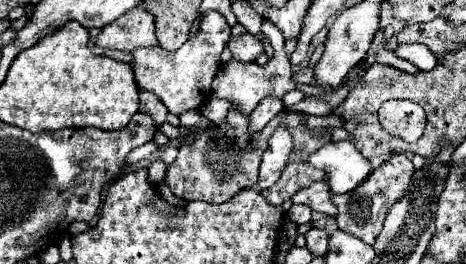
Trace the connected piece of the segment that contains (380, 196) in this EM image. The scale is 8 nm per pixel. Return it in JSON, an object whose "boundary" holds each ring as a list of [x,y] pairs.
{"boundary":[[[392,155],[382,167],[378,167],[356,191],[348,193],[348,195],[332,195],[332,201],[338,207],[338,229],[346,231],[350,235],[356,235],[358,239],[362,239],[368,245],[374,245],[378,233],[382,231],[382,223],[384,217],[388,213],[388,207],[394,199],[400,199],[400,195],[404,193],[404,189],[410,183],[412,177],[412,161],[406,155]]]}

